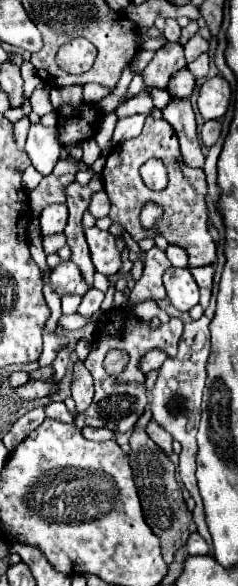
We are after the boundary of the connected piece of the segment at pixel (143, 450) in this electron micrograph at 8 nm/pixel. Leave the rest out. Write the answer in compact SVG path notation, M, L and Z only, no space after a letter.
M147 404L145 412L139 416L131 438L129 438L129 446L131 446L131 454L129 454L129 464L133 470L133 478L135 478L135 486L141 498L141 506L143 506L143 514L145 514L145 522L149 524L149 528L153 530L153 534L161 540L161 552L163 552L163 560L167 564L173 562L175 552L187 544L189 534L193 534L197 530L195 522L193 522L193 514L187 510L185 500L181 496L181 488L175 480L175 466L169 460L169 456L147 436L145 426L151 420L151 408Z

